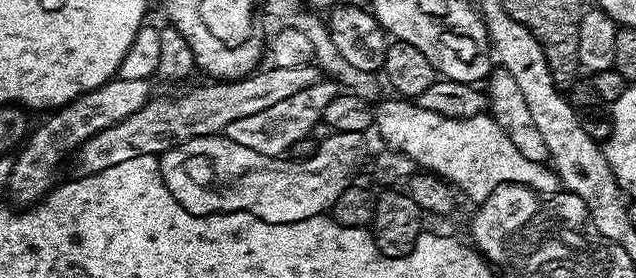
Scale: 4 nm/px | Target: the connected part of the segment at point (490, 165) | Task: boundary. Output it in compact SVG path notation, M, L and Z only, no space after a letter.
M410 100L384 102L374 110L374 128L385 147L409 157L417 167L439 174L457 191L465 190L474 202L484 202L486 196L506 183L529 186L537 194L557 193L562 183L551 165L528 160L503 134L499 124L487 113L469 118L444 118Z

